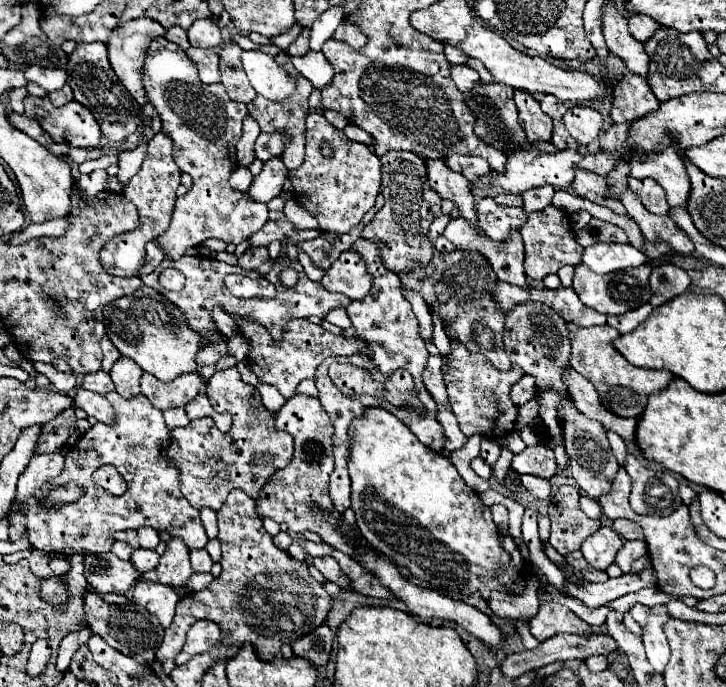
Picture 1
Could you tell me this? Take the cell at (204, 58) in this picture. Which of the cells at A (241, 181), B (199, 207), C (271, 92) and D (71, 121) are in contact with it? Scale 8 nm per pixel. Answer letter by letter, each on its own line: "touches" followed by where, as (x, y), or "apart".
A: apart
B: touches (197, 70)
C: apart
D: apart

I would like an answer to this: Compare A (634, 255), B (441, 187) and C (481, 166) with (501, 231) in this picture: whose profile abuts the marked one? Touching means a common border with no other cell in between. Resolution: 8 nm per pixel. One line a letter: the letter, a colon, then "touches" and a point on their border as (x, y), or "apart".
A: apart
B: touches (476, 216)
C: apart

